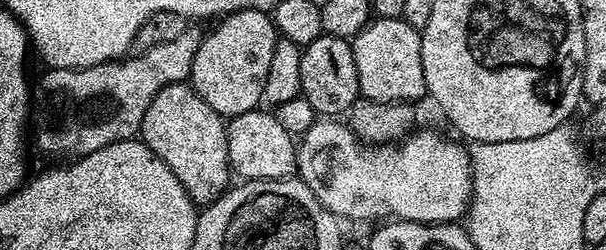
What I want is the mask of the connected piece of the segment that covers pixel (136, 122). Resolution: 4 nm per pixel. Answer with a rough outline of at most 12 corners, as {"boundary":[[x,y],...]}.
{"boundary":[[188,29],[107,63],[47,70],[38,147],[81,157],[142,130],[190,78]]}

